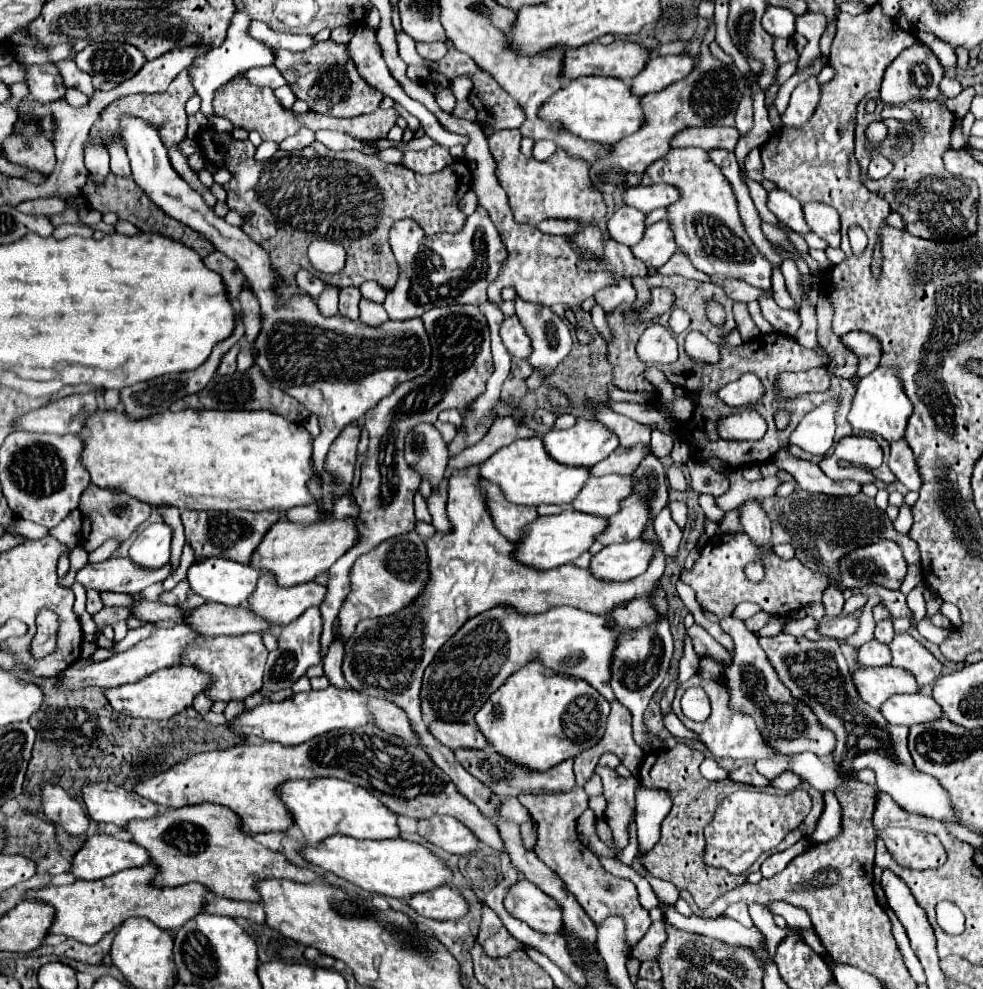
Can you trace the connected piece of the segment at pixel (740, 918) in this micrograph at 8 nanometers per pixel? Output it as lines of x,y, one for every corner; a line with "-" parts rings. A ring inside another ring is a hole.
744,903
730,905
730,907
728,907
728,911
726,911
726,917
736,919
738,923
745,927
752,927
754,925
750,915
748,914
748,905
744,905

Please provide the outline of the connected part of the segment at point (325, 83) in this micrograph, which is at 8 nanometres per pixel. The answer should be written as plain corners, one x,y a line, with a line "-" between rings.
328,39
298,53
272,49
272,55
276,69
286,79
286,85
298,99
308,103
310,111
330,117
358,117
364,113
374,113
382,101
382,93
366,85
366,81
358,75
356,65
346,55
346,45
336,45

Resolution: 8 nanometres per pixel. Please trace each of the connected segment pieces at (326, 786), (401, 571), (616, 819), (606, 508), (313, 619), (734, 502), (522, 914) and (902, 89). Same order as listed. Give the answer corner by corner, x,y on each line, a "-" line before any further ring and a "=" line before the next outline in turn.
292,779
284,781
276,793
290,811
294,823
300,827
306,843
314,845
330,835
348,835
354,839
392,839
398,837
396,813
380,805
380,801
364,787
342,781
342,779
=
410,531
396,539
388,539
378,547
374,547
368,555
358,557
350,571
350,593
344,599
344,605
340,607
338,613
342,639
348,641
352,629
362,619
386,617
404,609
404,605
414,601
420,589
424,589
426,581
428,581
426,547
422,537
416,531
=
596,767
596,773
600,775
604,783
604,797
608,801
606,807
606,823
610,825
614,833
614,841
618,849
624,849
630,843
630,833
628,825
634,815
634,793
636,793
636,777
620,777
614,769
610,767
=
590,477
570,503
572,509
588,515
610,517
620,509
620,501
632,493
630,477
=
318,607
306,609
296,621
288,623
282,627
280,637
278,637
278,649
268,655
266,671
264,671
264,687
260,693
264,695
266,691
278,691
278,689
288,689
294,685
296,679
300,679
310,665
322,663
320,655
320,635
322,635
322,615
=
726,471
730,479
730,489
716,499
716,505
722,511
732,511
738,509
742,503
752,501
752,499
764,499
776,493
778,485
782,483
776,475
774,477
764,477
758,481
746,481
742,477
742,471
=
528,879
516,881
504,897
508,913
540,933
562,933
564,921
556,903
=
926,45
908,47
888,65
884,73
880,97
884,103
890,105
900,105
908,101
944,101
944,105
948,105
948,99
942,97
938,91
938,83
942,81
942,77
944,71
940,67
940,61
936,61
936,55

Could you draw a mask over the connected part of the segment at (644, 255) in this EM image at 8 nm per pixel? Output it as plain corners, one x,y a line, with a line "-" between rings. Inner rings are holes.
658,221
650,227
646,227
644,237
640,243
632,247
632,253
636,259
640,259
646,267
658,269
676,253
676,243
674,243
674,233
668,225
668,221

